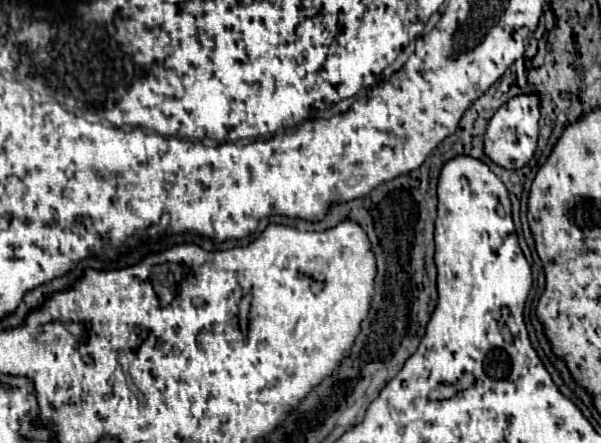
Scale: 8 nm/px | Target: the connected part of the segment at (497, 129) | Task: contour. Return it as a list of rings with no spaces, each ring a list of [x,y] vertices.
[[[519,94],[515,98],[511,98],[505,106],[501,106],[489,126],[487,126],[487,134],[485,134],[485,154],[499,164],[501,168],[507,170],[517,170],[523,168],[535,148],[537,148],[537,130],[539,130],[539,116],[541,116],[541,96],[539,94]]]

